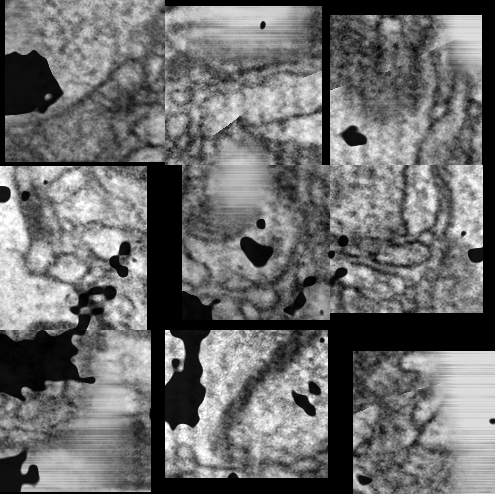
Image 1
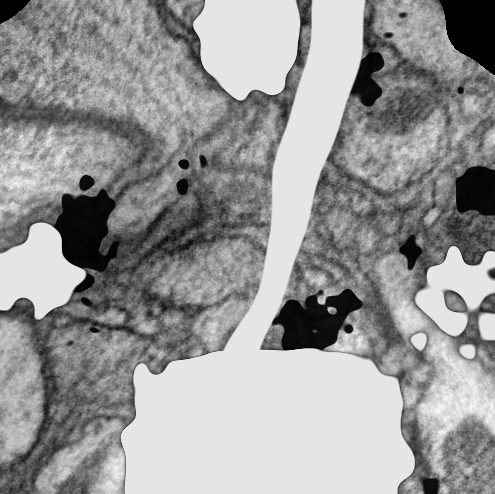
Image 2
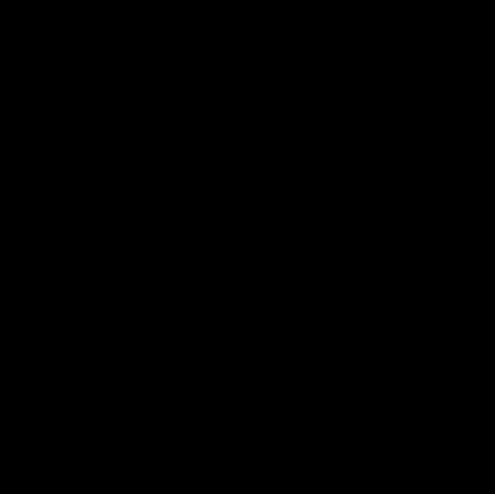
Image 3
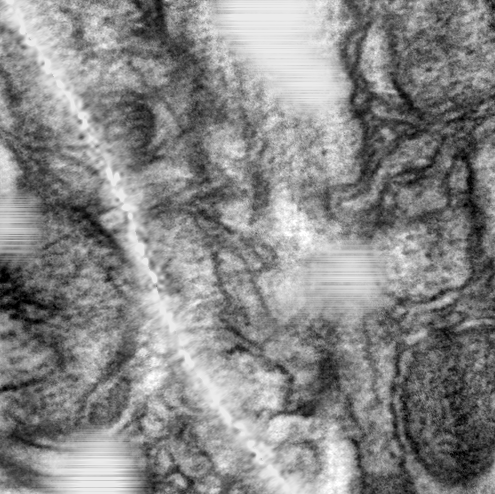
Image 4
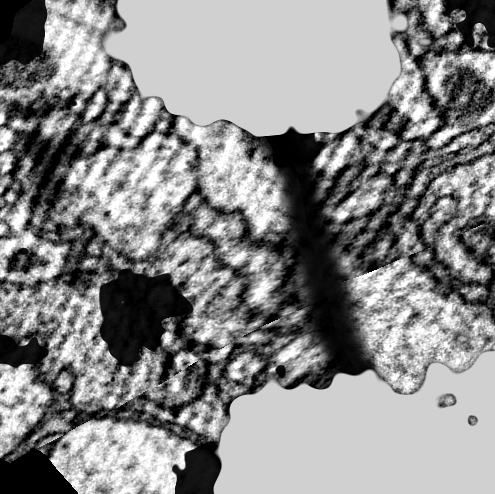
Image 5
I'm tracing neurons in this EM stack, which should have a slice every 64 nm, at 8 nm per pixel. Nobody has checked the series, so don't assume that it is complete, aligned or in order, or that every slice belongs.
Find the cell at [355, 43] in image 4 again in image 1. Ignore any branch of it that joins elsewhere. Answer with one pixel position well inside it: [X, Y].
[441, 227]

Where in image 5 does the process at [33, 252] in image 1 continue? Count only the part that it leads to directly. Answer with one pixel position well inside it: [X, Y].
[120, 85]

